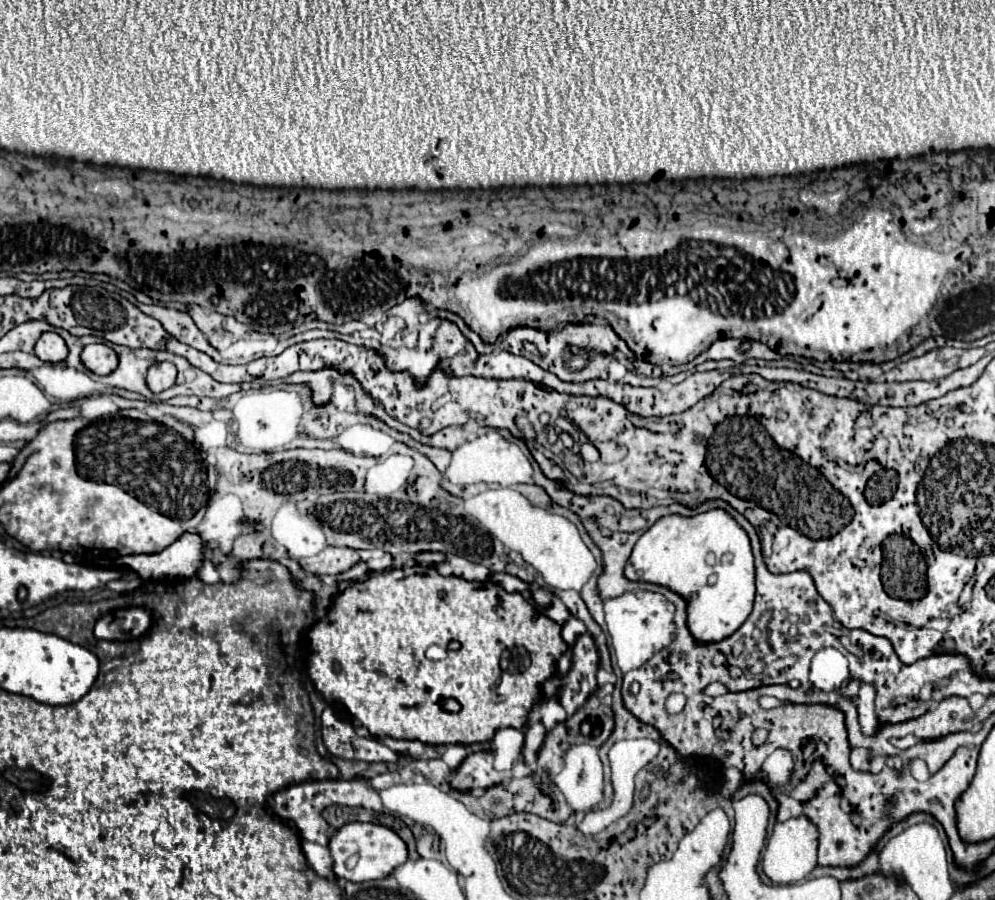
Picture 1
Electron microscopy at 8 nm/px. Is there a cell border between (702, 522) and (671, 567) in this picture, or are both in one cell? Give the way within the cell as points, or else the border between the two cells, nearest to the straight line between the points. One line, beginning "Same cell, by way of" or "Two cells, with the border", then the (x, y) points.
Same cell, by way of (685, 544)

